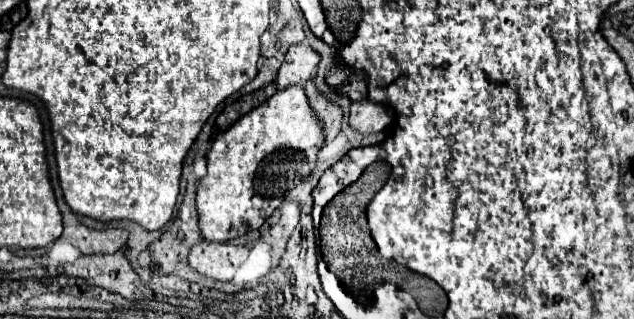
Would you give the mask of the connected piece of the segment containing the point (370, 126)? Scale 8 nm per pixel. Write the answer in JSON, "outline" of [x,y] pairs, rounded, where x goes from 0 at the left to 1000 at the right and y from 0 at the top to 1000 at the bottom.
{"outline":[[[562,317],[552,335],[552,392],[568,417],[596,417],[615,398],[621,379],[615,342],[590,317]]]}

